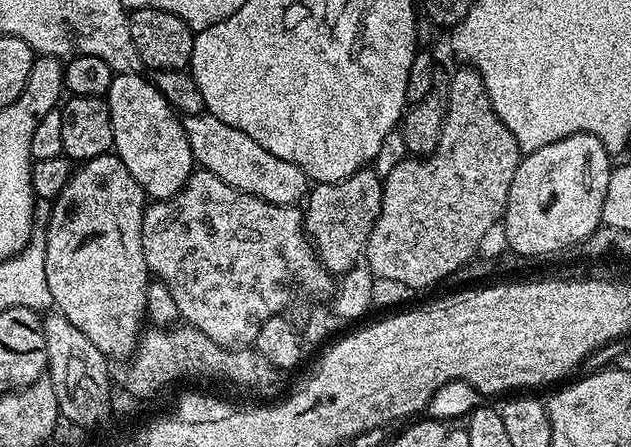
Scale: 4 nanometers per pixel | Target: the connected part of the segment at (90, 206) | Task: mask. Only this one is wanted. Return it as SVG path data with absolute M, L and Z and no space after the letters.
M112 152L82 163L50 206L51 219L45 225L45 280L49 280L54 309L80 329L108 360L130 359L139 344L147 313L149 271L141 248L143 189L129 176L129 168L125 168L119 155Z

